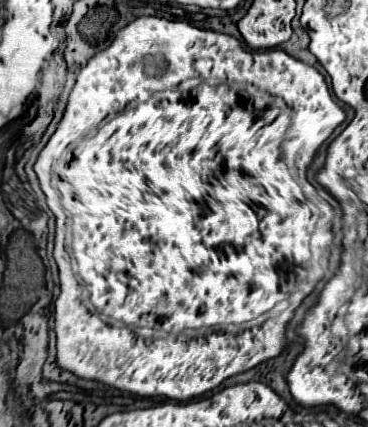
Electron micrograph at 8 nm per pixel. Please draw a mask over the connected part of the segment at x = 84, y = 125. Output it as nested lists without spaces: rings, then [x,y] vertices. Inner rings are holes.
[[[142,16],[142,18],[136,18],[134,22],[130,22],[126,28],[122,28],[122,30],[116,34],[114,42],[110,44],[110,48],[106,48],[106,50],[98,52],[96,56],[92,56],[92,58],[88,60],[88,64],[80,70],[80,74],[78,74],[78,78],[76,78],[76,84],[74,84],[74,88],[72,88],[72,92],[70,92],[68,108],[66,108],[66,112],[64,112],[64,118],[62,118],[60,126],[56,128],[56,132],[52,134],[52,138],[48,140],[48,144],[44,146],[44,150],[40,152],[36,164],[34,164],[34,170],[36,170],[36,174],[38,174],[40,186],[42,186],[44,194],[46,194],[48,206],[50,206],[50,210],[54,212],[54,216],[56,216],[56,220],[58,220],[58,222],[56,222],[56,248],[54,248],[54,258],[56,258],[56,262],[58,262],[58,268],[60,268],[60,282],[62,282],[62,292],[60,292],[60,296],[58,296],[58,300],[56,300],[56,312],[54,312],[54,318],[56,318],[56,350],[58,350],[58,358],[56,358],[56,360],[58,360],[58,366],[60,366],[60,368],[66,368],[66,370],[70,370],[70,372],[74,372],[74,374],[80,376],[80,378],[100,380],[100,382],[104,382],[104,384],[108,384],[108,386],[114,386],[114,388],[120,388],[120,390],[128,390],[129,393],[136,396],[165,396],[173,402],[191,402],[192,400],[198,400],[198,398],[208,398],[208,396],[213,394],[212,392],[218,392],[216,389],[220,387],[220,384],[222,384],[226,378],[230,378],[230,376],[234,376],[234,374],[240,374],[240,372],[246,372],[246,370],[254,368],[256,364],[266,362],[266,360],[278,356],[278,354],[284,350],[284,346],[286,346],[284,332],[286,332],[288,320],[292,318],[294,310],[300,306],[302,298],[304,298],[308,292],[314,290],[316,282],[318,282],[318,280],[324,276],[324,272],[326,272],[326,268],[320,266],[320,261],[324,254],[322,251],[322,244],[329,242],[327,240],[321,240],[319,230],[316,231],[315,229],[314,231],[316,222],[317,226],[319,226],[318,218],[320,218],[320,208],[318,208],[318,204],[314,202],[314,188],[312,188],[312,186],[308,184],[308,180],[306,180],[306,168],[308,168],[308,164],[310,164],[310,160],[312,160],[316,148],[332,134],[332,130],[334,130],[344,118],[346,118],[346,114],[344,114],[344,110],[336,104],[334,96],[330,94],[330,88],[328,88],[324,76],[322,76],[316,68],[312,68],[312,66],[308,66],[308,64],[304,64],[304,62],[292,58],[292,56],[286,54],[284,50],[268,50],[268,52],[256,52],[256,50],[254,50],[254,52],[252,52],[252,50],[244,48],[236,38],[232,38],[232,36],[228,36],[228,34],[218,34],[218,32],[212,32],[212,30],[200,30],[200,28],[196,28],[195,25],[190,22],[188,24],[188,22],[184,20],[167,20],[166,18],[154,18],[154,16]],[[286,128],[290,128],[292,136],[298,136],[298,134],[300,134],[300,146],[302,146],[302,148],[298,150],[298,158],[296,158],[296,162],[294,162],[292,172],[290,172],[288,166],[284,164],[282,152],[280,152],[280,142],[282,142],[280,136],[284,136]],[[52,164],[54,164],[54,186],[62,192],[62,200],[60,200],[60,192],[58,192],[58,190],[52,186],[52,182],[50,182]],[[238,238],[262,238],[262,264],[254,266],[252,270],[250,270],[250,268],[248,268],[248,270],[244,268],[244,276],[238,276],[238,272],[240,272],[240,264],[238,264],[240,260],[238,260],[238,256],[240,256],[242,252],[244,252],[244,254],[252,254],[252,246],[238,248]],[[76,272],[82,276],[84,288],[90,292],[90,302],[94,304],[94,310],[101,316],[104,322],[100,320],[98,314],[90,314],[90,308],[86,306],[86,304],[88,304],[88,298],[86,298],[84,288],[78,286],[80,276],[78,276]]]

